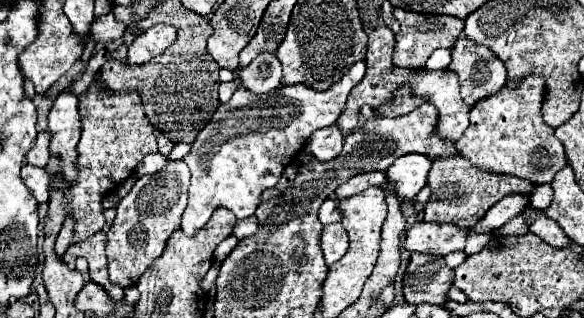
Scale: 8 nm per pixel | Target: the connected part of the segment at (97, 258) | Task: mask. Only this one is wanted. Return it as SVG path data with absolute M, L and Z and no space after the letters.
M95 232L91 238L79 242L79 244L73 244L73 248L69 248L69 256L65 256L65 264L67 266L73 266L73 258L79 258L83 256L87 262L89 262L89 274L91 274L91 280L101 284L111 300L119 300L123 298L123 288L117 288L117 286L111 286L109 280L107 280L107 256L105 256L105 232Z

